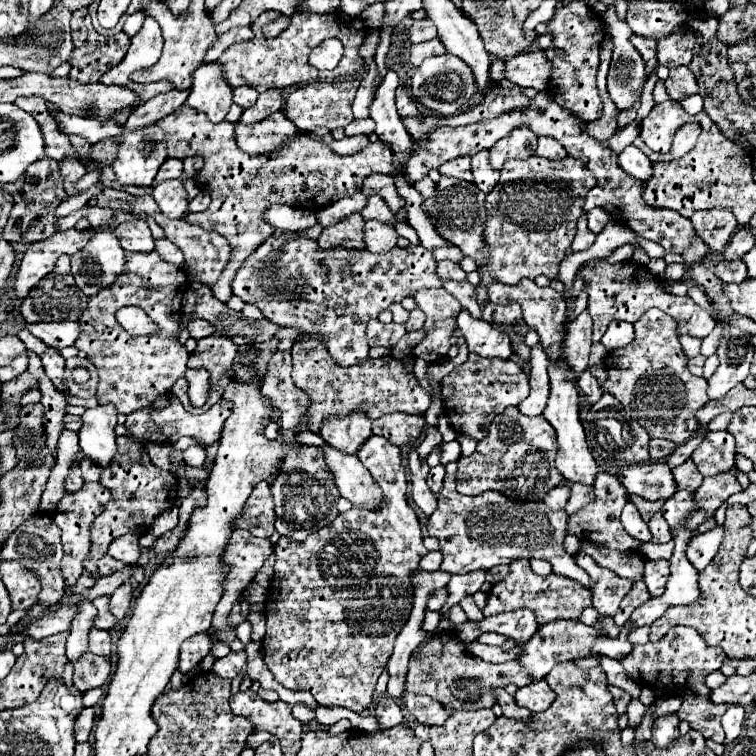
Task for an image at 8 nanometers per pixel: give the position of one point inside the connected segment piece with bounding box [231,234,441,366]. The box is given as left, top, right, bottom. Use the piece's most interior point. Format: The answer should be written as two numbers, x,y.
333,293

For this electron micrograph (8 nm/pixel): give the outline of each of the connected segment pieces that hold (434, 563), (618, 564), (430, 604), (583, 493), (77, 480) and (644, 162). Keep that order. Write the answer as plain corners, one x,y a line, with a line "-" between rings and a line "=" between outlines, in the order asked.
429,552
427,556
423,556
419,568
425,570
425,572
435,572
435,570
439,570
441,562
443,562
443,554
441,552
=
581,542
581,550
593,556
593,560
603,566
613,570
615,574
629,578
629,580
641,580
643,578
643,556
639,552
617,552
617,550
607,550
607,548
597,548
591,542
=
441,588
441,590
435,590
435,594
431,594
431,598
427,600
427,610
441,610
441,606
445,604
447,600
447,590
=
573,484
571,486
571,496
569,502
565,506
567,514
573,514
575,510
579,510
581,506
593,502
593,486
585,486
585,484
=
79,452
79,456
75,456
75,466
71,466
71,474
67,474
65,478
65,492
77,492
83,486
83,476
79,470
79,462
85,458
83,452
=
627,146
621,154
619,154
619,166
631,174
633,178
647,182
653,176
653,166
651,160
635,146

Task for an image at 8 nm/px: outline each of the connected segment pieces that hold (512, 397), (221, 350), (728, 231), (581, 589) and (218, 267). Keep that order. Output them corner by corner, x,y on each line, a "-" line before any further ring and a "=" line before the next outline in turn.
469,354
465,364
443,378
441,394
449,426
457,434
469,434
471,438
481,440
487,436
489,424
497,414
501,414
509,406
519,406
527,398
529,378
523,368
513,360
481,358
477,354
=
211,334
207,338
197,340
195,352
189,356
187,368
205,368
211,372
211,394
207,400
207,408
221,400
225,386
233,376
233,358
237,356
237,344
231,338
221,334
=
700,210
690,220
695,232
712,252
722,252
738,227
735,217
728,210
=
521,558
521,560
511,562
509,574
505,580
493,584
491,592
487,594
487,606
483,608
483,614
491,616
491,614
499,614
499,612
513,612
519,608
529,608
529,610
533,610
537,624
545,626
555,620
577,620
581,616
581,612
589,606
591,606
591,592
585,586
579,586
579,582
557,576
557,574
537,576
531,570
529,560
=
169,220
169,240
183,250
187,272
209,286
219,278
231,256
231,246
223,236
205,232
187,220

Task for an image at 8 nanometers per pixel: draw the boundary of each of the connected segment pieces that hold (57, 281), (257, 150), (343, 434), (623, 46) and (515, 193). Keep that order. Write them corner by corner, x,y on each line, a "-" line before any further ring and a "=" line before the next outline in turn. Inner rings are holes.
59,256
55,270
31,290
31,294
23,300
21,304
21,316
25,322
61,322
61,320
77,320
81,312
87,308
87,296
75,286
75,280
71,276
71,266
69,266
69,256
=
281,110
251,126
235,124
237,146
247,154
269,154
271,150
281,148
287,140
295,138
295,132
295,124
287,120
=
355,412
345,418
331,418
323,424
323,440
345,454
357,454
359,446
371,436
371,420
363,412
=
609,4
606,14
604,21
607,33
615,42
615,50
607,74
607,90
617,110
629,110
633,108
647,80
645,62
629,40
633,34
631,28
627,26
625,20
617,18
615,4
=
531,156
527,160
507,160
503,164
495,190
485,196
487,222
483,240
489,248
489,256
477,266
481,274
481,282
475,288
479,306
489,300
487,286
491,286
491,282
513,286
523,278
535,280
543,274
553,280
559,274
559,262
571,248
577,220
583,214
583,198
593,186
595,176
591,170
571,156
567,156
567,160

